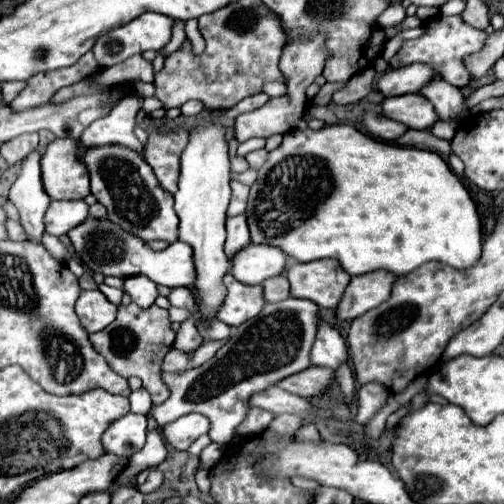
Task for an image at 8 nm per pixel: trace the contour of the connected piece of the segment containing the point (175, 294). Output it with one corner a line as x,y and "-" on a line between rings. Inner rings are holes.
176,287
176,289
172,289
170,295
168,295
168,301
174,307
188,307
188,309
196,307
196,303
192,299
192,291
188,287

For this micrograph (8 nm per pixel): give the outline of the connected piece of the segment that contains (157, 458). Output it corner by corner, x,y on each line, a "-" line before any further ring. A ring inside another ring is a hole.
150,431
146,437
146,445
142,451
138,451
136,455
132,455
128,467
120,473
120,477
116,479
116,485
128,485
128,477
140,473
146,467
156,467
166,459
166,445
162,439
162,431

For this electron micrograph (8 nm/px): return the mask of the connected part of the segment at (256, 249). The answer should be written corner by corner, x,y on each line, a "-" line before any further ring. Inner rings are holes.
250,243
232,259
232,275
242,283
260,285
270,277
282,275
286,265
288,257
278,247

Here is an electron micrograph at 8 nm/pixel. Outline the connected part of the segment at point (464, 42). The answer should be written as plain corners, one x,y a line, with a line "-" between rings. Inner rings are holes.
452,15
452,17
432,17
426,21
424,25
424,35
418,37
418,39
412,39
408,43
404,43
404,47
390,59
390,67
398,69
398,67
406,67
406,65
412,65
412,63
428,63
432,67
438,67
440,69
440,77
456,87
464,87
470,83
470,77
468,77
468,71
462,63
464,55
470,55
470,53
476,53
484,47
484,41
486,41
486,31
480,31
480,29
474,29
470,27
460,15

